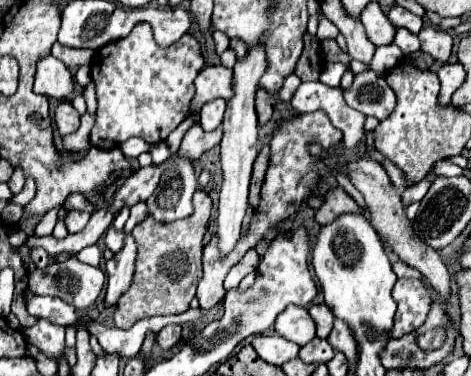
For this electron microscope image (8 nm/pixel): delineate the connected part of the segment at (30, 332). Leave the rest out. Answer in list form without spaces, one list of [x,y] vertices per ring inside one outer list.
[[[38,320],[36,326],[24,328],[22,334],[30,344],[36,344],[40,352],[60,360],[64,352],[64,330],[66,330],[64,326],[56,326],[48,320]]]

